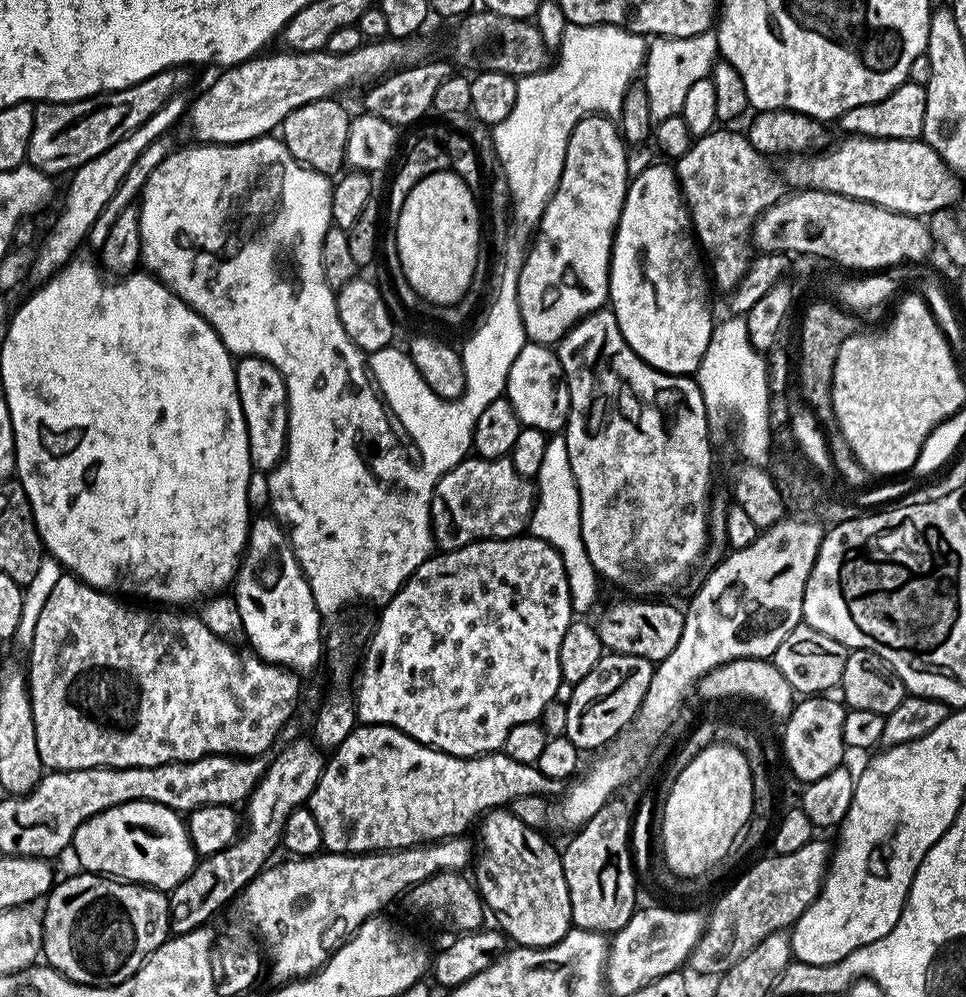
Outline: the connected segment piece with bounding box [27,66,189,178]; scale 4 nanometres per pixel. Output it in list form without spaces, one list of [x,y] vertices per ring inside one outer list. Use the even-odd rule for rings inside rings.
[[[184,66],[167,68],[134,86],[126,86],[117,92],[100,92],[81,100],[57,100],[35,105],[34,130],[30,130],[30,146],[27,163],[33,168],[59,177],[59,172],[71,174],[82,162],[98,158],[102,150],[110,150],[126,134],[130,134],[146,118],[150,118],[167,100],[177,95],[188,84],[189,69]]]

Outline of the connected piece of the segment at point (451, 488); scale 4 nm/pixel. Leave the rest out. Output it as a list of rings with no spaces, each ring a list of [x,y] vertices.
[[[475,454],[469,455],[461,460],[460,463],[455,464],[436,484],[436,489],[432,495],[432,539],[435,547],[446,552],[453,552],[455,548],[472,544],[476,540],[509,540],[511,536],[521,535],[527,529],[528,523],[532,521],[532,512],[536,508],[537,495],[538,489],[535,483],[529,477],[518,474],[518,470],[514,470],[511,459],[487,460]]]

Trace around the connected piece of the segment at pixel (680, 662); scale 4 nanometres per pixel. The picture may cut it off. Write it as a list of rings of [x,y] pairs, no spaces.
[[[811,518],[778,520],[769,528],[763,529],[754,538],[754,542],[750,542],[750,546],[729,551],[713,567],[717,568],[701,582],[700,589],[693,594],[692,601],[689,602],[688,608],[686,607],[685,625],[682,626],[677,646],[653,667],[646,698],[642,698],[636,717],[597,755],[601,756],[588,769],[585,767],[565,787],[558,800],[560,805],[557,808],[555,805],[554,820],[564,828],[572,828],[571,830],[579,830],[586,822],[590,822],[590,818],[594,818],[594,814],[598,814],[598,810],[602,810],[602,806],[606,806],[608,801],[619,793],[616,791],[623,784],[630,783],[640,770],[647,766],[660,734],[675,718],[680,703],[688,696],[688,691],[691,693],[707,672],[731,660],[766,660],[775,657],[778,646],[782,646],[782,638],[786,638],[786,634],[790,634],[790,630],[794,630],[804,619],[802,598],[806,594],[806,582],[810,578],[810,570],[824,540],[824,533],[825,529]]]

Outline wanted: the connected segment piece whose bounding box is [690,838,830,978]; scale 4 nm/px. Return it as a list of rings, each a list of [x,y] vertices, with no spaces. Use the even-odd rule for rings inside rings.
[[[814,838],[794,850],[794,854],[767,854],[757,864],[752,864],[736,881],[732,888],[728,888],[716,900],[712,913],[707,913],[704,932],[700,941],[694,946],[690,957],[690,968],[700,976],[719,977],[721,974],[734,967],[743,956],[750,954],[762,938],[766,938],[775,932],[791,929],[811,904],[816,901],[820,893],[820,887],[824,884],[824,876],[828,873],[828,861],[830,859],[830,844],[820,838]]]

